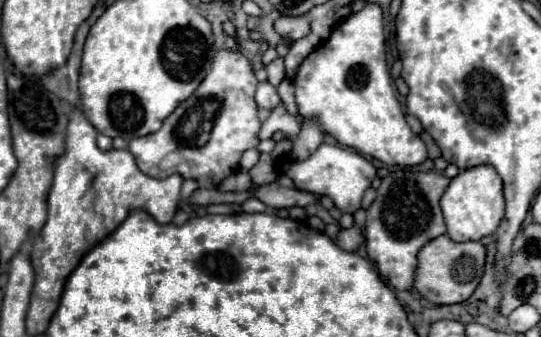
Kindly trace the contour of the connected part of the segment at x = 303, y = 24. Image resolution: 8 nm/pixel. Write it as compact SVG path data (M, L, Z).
M282 17L274 23L274 29L288 41L298 41L310 33L308 17Z

